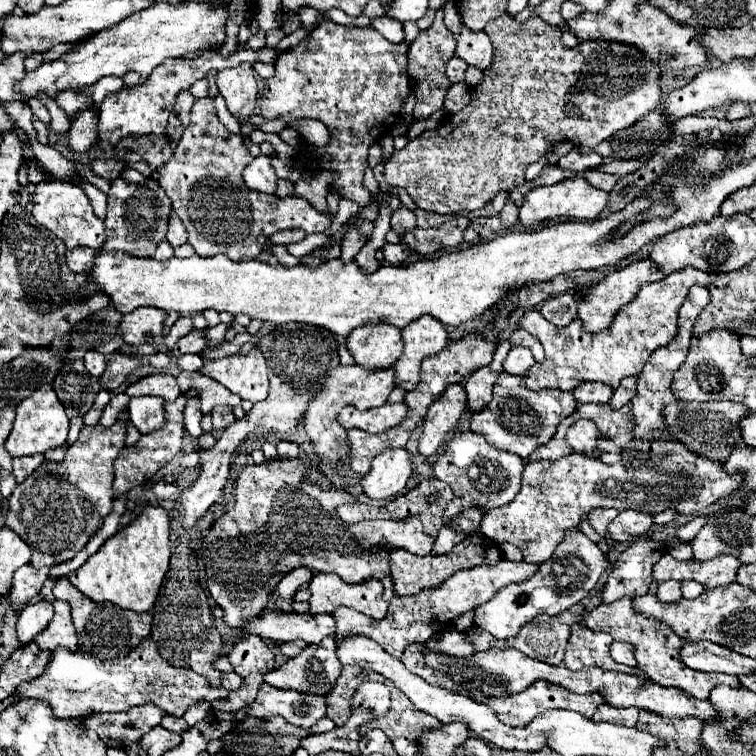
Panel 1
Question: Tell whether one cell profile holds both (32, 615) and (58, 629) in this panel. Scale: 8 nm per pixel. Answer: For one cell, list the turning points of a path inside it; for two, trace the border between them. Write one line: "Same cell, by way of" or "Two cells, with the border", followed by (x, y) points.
Two cells, with the border (34, 641), (37, 634), (40, 634), (43, 630), (46, 630), (46, 627), (49, 627), (54, 616), (53, 604)

